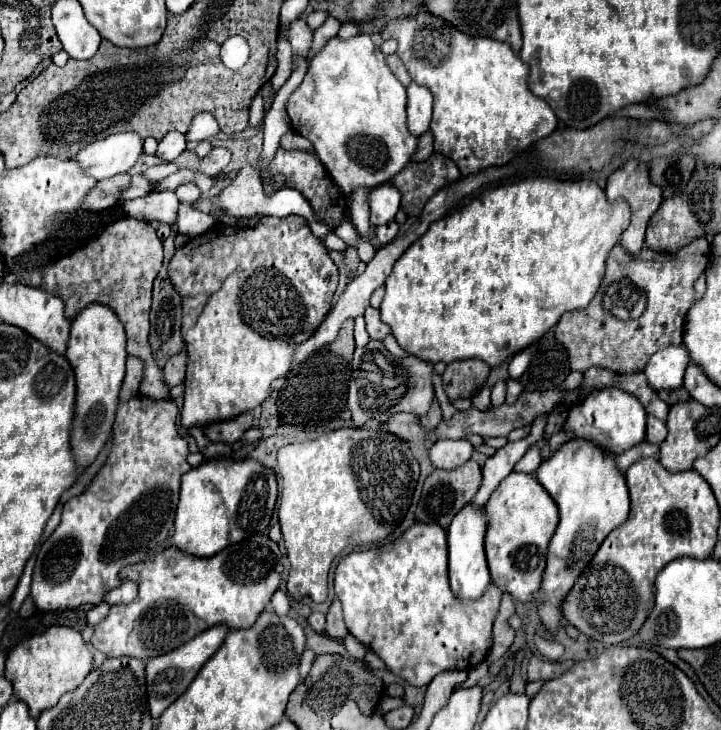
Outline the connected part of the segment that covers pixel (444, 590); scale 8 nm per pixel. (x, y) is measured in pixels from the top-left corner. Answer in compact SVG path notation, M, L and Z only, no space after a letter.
M415 522L397 540L385 546L363 552L349 552L345 558L341 558L335 568L335 594L343 604L347 630L369 650L377 652L393 674L401 676L413 686L427 686L437 674L445 670L467 672L487 658L493 646L491 626L503 592L491 582L481 600L473 600L473 604L457 600L449 586L445 530L439 524Z

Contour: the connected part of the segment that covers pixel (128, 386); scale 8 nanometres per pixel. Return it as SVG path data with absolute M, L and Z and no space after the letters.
M127 356L127 372L125 372L125 380L123 380L121 396L119 396L121 402L139 394L141 378L143 378L143 362L135 356Z

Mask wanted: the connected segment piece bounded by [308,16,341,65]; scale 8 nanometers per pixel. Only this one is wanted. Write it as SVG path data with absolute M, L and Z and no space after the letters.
M329 16L325 23L314 31L313 45L309 52L308 65L314 54L319 52L321 48L333 37L335 37L341 27L341 23L334 17Z

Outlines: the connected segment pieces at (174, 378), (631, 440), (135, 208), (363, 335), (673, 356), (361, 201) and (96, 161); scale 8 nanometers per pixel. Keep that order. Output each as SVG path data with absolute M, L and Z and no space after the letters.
M185 352L173 356L173 358L165 364L165 368L163 368L163 380L165 380L165 384L167 384L169 388L173 388L173 386L177 386L177 384L183 382L183 378L185 378L185 364L187 364Z
M603 388L589 394L579 404L575 404L569 410L569 418L565 426L573 430L575 438L593 440L601 448L613 454L621 454L645 440L645 416L647 416L645 408L635 396L629 396L629 392L619 388Z
M165 190L165 192L147 194L143 198L125 200L121 204L121 210L135 220L143 220L143 222L159 220L159 222L173 224L177 220L177 206L179 206L177 196Z
M355 318L355 342L357 342L357 346L365 346L369 342L369 334L365 330L363 318Z
M669 346L659 352L655 352L647 366L645 366L645 376L649 384L655 390L673 390L683 384L683 374L689 364L689 352L685 352L685 346Z
M361 188L361 190L353 192L355 204L351 204L349 212L351 212L351 220L353 220L353 226L357 228L357 232L367 236L371 230L371 224L369 224L369 208L365 202L365 192L369 192L369 188Z
M135 132L113 134L103 140L95 140L77 152L75 160L81 164L87 176L105 180L127 172L143 152L143 140Z

